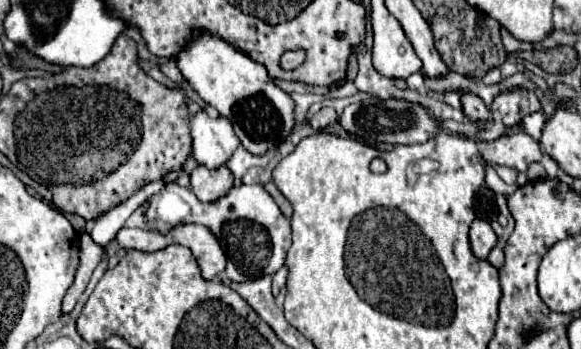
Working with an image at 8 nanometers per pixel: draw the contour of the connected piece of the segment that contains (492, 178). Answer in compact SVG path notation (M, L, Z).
M487 167L485 183L487 183L487 187L489 187L493 193L497 193L497 195L505 195L505 197L509 197L509 195L513 194L513 191L517 190L516 184L507 185L507 183L503 183L501 177L495 173L493 167Z

